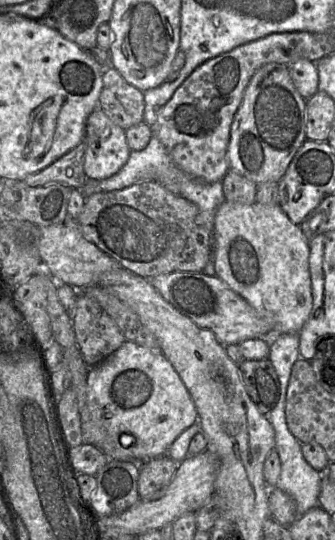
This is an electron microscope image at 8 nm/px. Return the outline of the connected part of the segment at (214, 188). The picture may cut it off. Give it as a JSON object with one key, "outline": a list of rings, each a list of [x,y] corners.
{"outline":[[[152,135],[148,145],[143,150],[131,150],[127,162],[116,174],[102,180],[87,178],[80,191],[85,197],[88,197],[89,195],[98,192],[121,190],[135,183],[144,181],[160,182],[170,192],[176,192],[177,195],[186,198],[198,206],[200,213],[203,216],[203,224],[209,231],[211,237],[210,260],[204,268],[203,273],[209,276],[216,276],[214,265],[216,240],[214,231],[214,218],[217,209],[222,204],[222,202],[225,201],[222,182],[219,181],[214,183],[204,183],[187,175],[174,164],[166,148],[156,136]]]}

